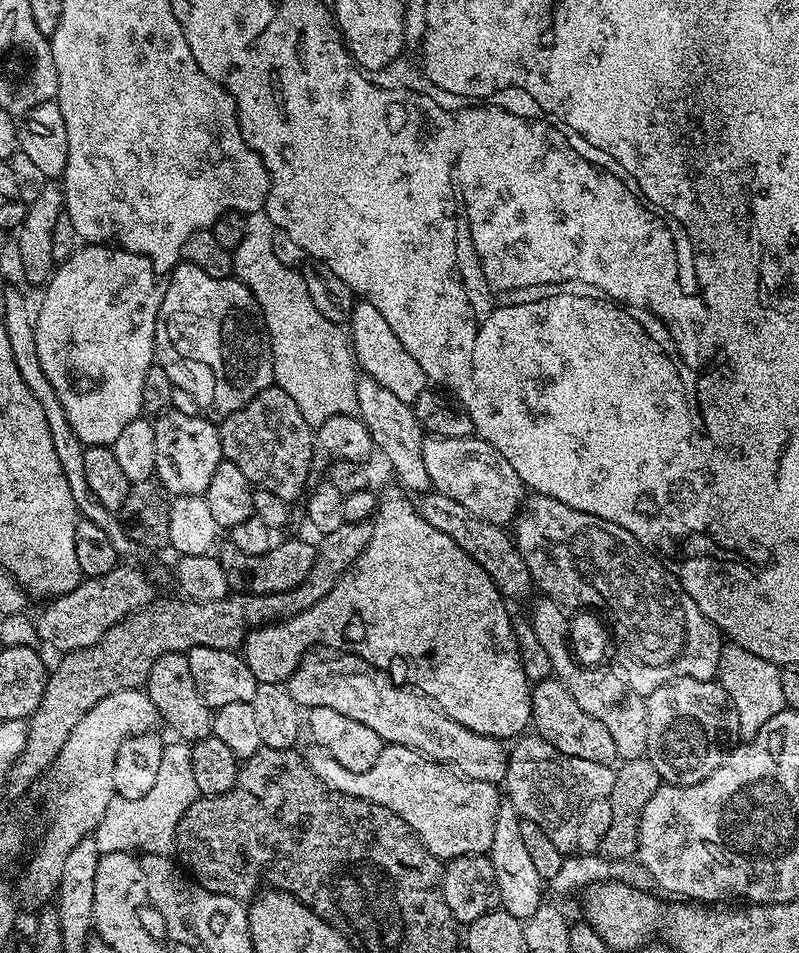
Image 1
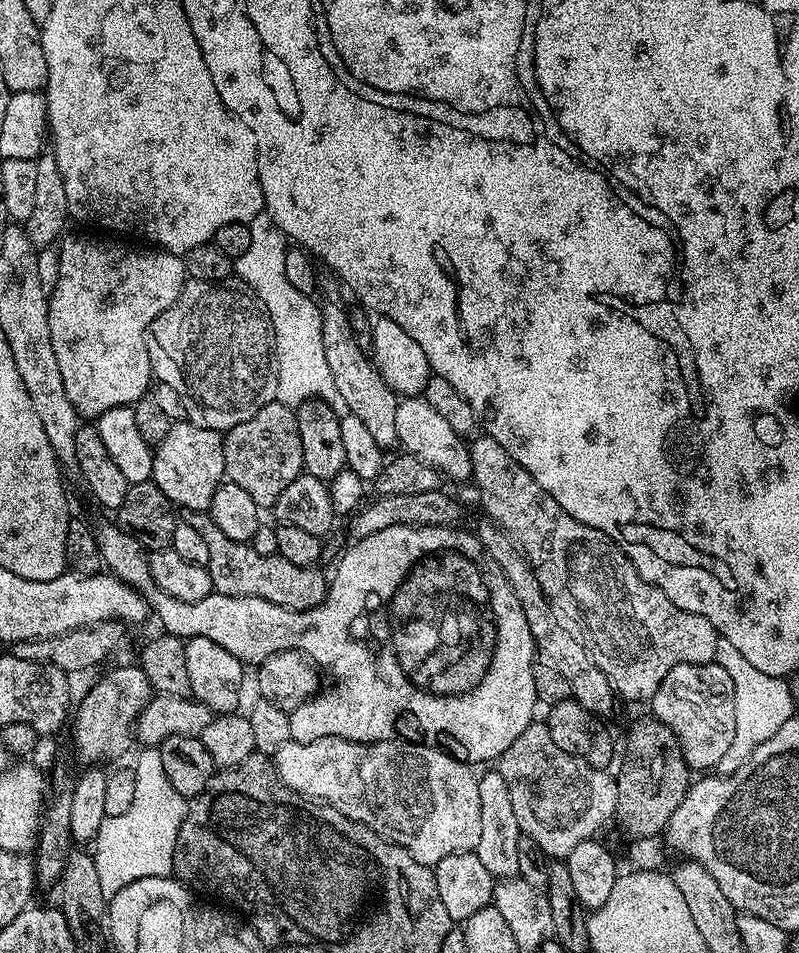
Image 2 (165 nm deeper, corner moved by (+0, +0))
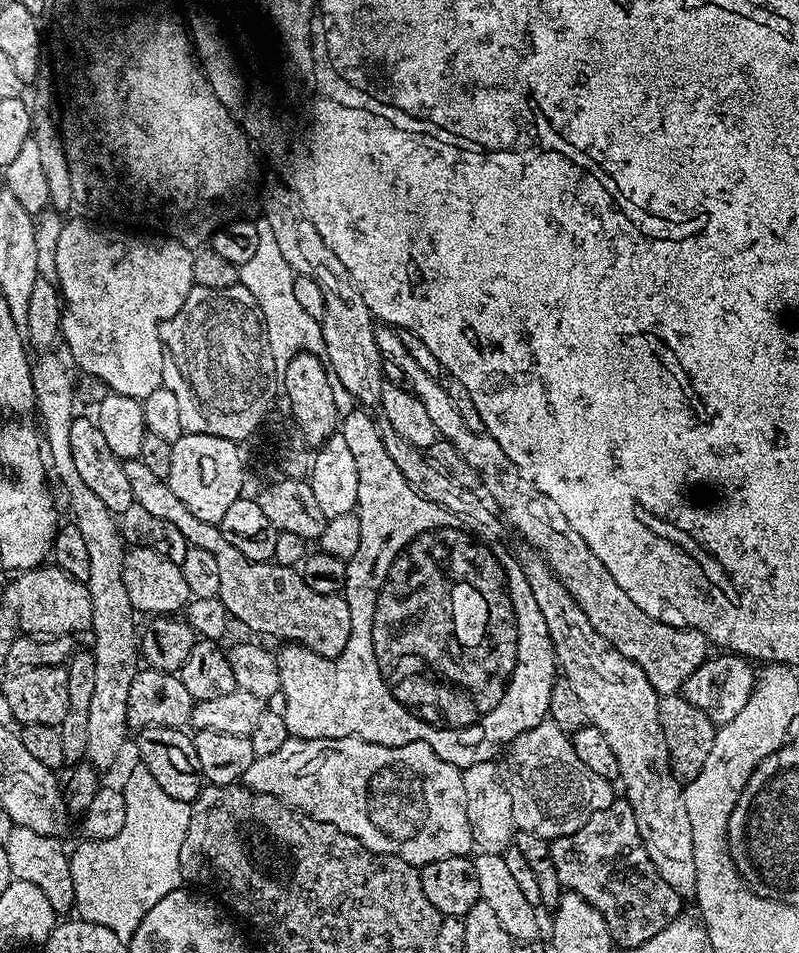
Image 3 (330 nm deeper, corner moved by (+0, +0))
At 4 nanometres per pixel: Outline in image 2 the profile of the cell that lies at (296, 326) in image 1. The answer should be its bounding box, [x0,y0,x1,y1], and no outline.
[234,211,348,414]

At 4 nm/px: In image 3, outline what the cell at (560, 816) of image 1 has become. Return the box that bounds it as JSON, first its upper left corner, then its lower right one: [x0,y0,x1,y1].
[503,718,613,842]

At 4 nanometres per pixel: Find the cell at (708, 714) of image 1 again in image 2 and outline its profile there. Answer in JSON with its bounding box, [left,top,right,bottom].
[650,663,734,769]

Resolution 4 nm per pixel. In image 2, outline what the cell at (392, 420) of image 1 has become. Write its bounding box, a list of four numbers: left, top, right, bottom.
[322,300,398,450]

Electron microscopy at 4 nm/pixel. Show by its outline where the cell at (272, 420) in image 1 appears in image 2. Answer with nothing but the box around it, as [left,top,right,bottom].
[224,400,304,510]

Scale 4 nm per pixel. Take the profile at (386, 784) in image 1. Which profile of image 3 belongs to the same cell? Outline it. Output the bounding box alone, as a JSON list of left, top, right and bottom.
[242,736,473,866]

